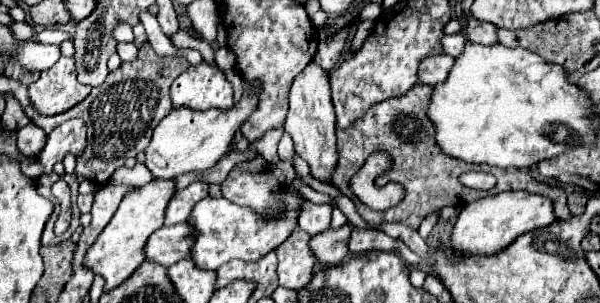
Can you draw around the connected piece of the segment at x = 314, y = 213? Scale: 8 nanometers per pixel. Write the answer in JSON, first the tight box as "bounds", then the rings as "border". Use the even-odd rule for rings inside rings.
{"bounds":[298,202,332,236],"border":[[[304,202],[298,226],[302,230],[306,230],[310,236],[316,236],[316,234],[330,228],[330,220],[332,220],[332,206],[330,204]]]}

